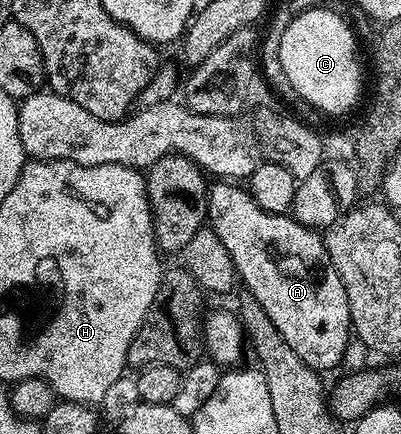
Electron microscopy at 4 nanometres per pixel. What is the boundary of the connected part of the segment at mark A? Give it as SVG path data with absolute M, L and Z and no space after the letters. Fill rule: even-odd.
M216 182L209 187L207 223L214 230L214 234L218 234L218 238L222 238L222 246L226 246L226 250L230 250L230 258L236 267L239 283L245 284L248 287L245 288L247 295L253 296L258 302L258 306L262 306L262 310L266 310L266 314L270 317L270 322L274 322L278 334L282 334L282 338L286 338L286 346L290 346L290 350L294 350L294 354L298 354L298 358L302 358L302 362L306 362L306 366L316 369L321 374L327 374L331 368L338 367L343 362L344 355L348 352L348 336L350 340L352 319L350 318L350 306L346 298L346 290L342 286L342 278L338 274L338 270L332 265L328 251L324 249L321 233L300 224L291 215L262 210L254 202L254 198L248 192L247 187L236 182Z

